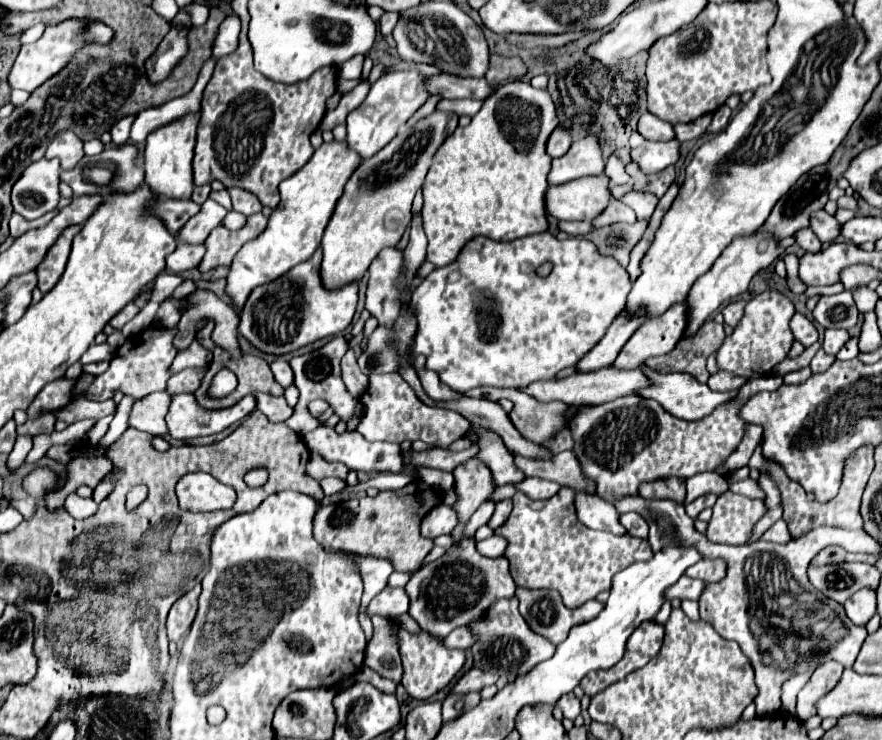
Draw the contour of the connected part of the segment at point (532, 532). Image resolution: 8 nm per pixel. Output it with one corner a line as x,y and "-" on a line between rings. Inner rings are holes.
561,488
555,496
551,496
547,500
537,500
537,502
527,498
523,492
517,492
513,496
511,516
507,518
507,522
503,526
499,526
495,530
495,534
507,538
507,542
509,542
505,556
511,562
511,572
513,572
515,584
525,586
525,588
557,590
563,596
567,608
577,608
577,606
593,600
599,592
611,588
613,576
617,572
621,572
623,568
627,568
635,562
651,560
651,556
653,556
649,542
643,538
635,538
629,534
611,536
611,534
603,534
603,532
597,532
597,530
583,526
577,520
577,514
573,508
573,492
569,488

